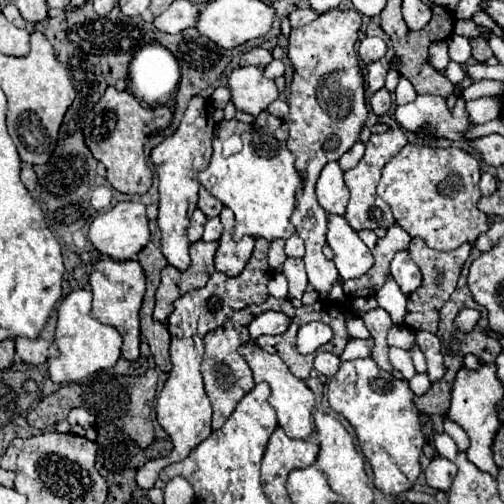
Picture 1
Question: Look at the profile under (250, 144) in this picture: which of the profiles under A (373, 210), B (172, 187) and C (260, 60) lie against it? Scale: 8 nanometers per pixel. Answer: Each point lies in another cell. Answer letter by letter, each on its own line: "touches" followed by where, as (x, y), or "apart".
A: apart
B: touches (203, 170)
C: apart

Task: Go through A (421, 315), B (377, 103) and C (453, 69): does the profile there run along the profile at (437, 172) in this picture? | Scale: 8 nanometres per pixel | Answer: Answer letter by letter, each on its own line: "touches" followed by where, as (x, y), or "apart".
A: touches (440, 249)
B: apart
C: apart

